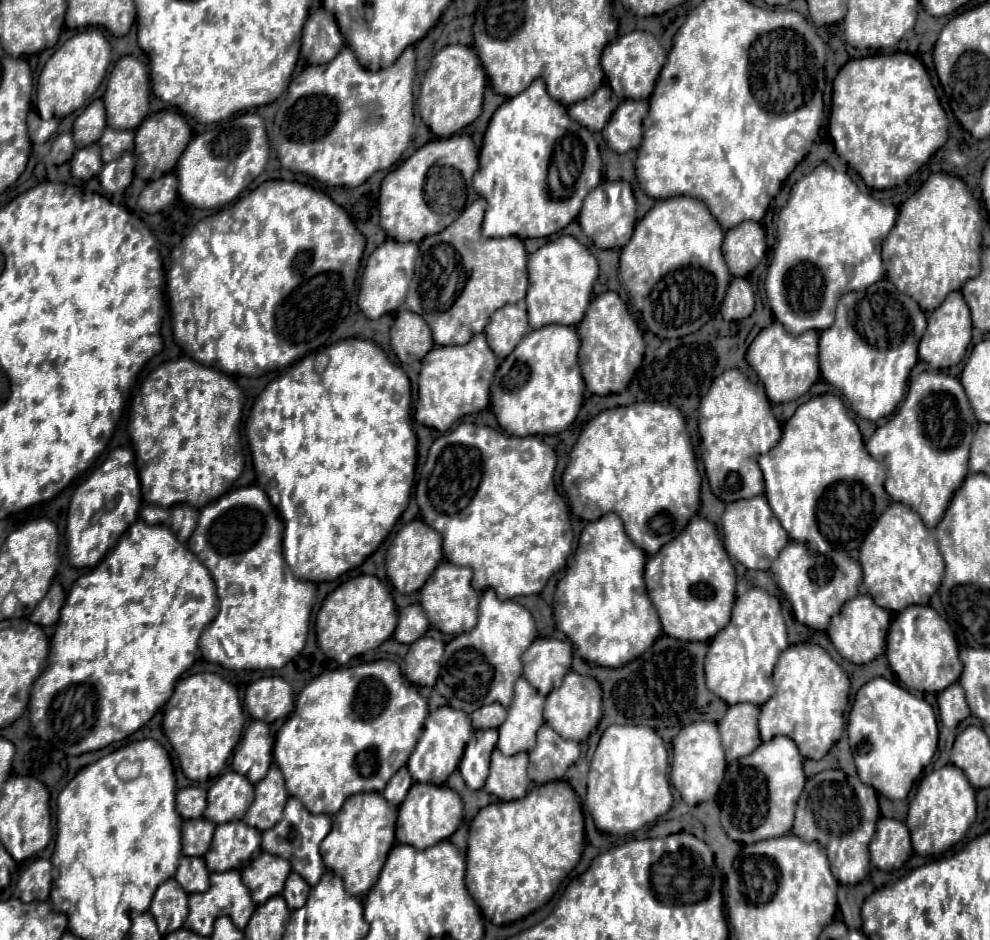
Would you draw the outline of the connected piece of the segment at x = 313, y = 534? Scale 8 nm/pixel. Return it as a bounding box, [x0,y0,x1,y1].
[245,338,417,582]

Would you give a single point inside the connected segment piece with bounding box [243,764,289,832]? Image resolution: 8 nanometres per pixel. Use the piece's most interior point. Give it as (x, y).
(270, 795)

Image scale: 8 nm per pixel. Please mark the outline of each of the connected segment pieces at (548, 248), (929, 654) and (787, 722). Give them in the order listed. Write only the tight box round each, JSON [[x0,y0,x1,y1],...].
[[527,236,597,328],[887,606,963,692],[758,644,849,760]]

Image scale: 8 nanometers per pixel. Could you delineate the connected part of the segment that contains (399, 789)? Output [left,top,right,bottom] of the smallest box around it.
[383,766,413,808]

